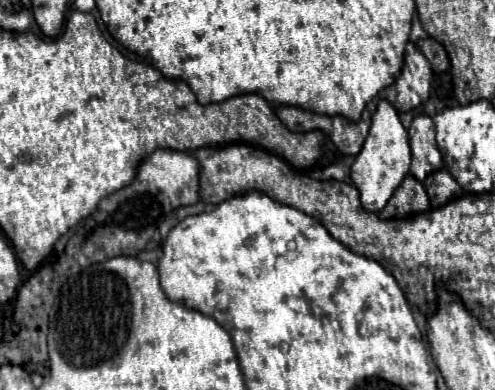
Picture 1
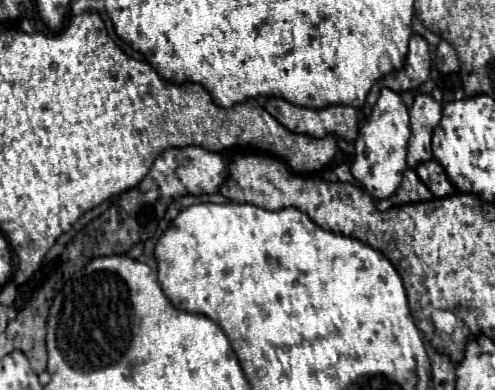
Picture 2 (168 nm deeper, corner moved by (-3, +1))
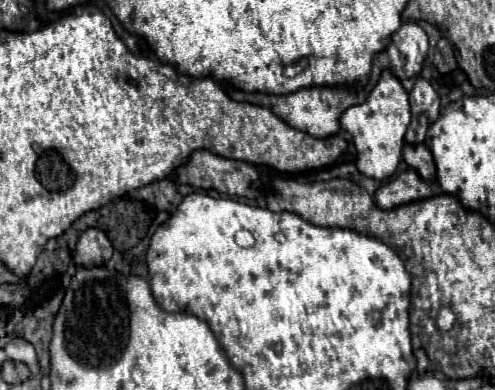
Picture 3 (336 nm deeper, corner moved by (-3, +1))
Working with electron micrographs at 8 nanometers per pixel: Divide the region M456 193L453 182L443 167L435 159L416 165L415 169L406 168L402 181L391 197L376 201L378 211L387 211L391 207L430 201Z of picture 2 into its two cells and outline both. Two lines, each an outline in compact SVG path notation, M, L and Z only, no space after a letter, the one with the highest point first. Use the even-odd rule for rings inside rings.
M435 159L416 165L414 171L418 173L419 180L431 190L434 198L443 198L456 193L453 182Z
M406 168L403 173L402 181L395 193L391 197L376 201L378 211L387 211L391 207L407 205L408 203L418 203L421 201L430 201L434 196L431 190L419 180L418 173L414 169Z

